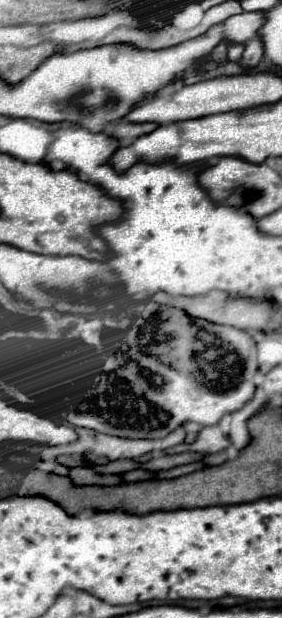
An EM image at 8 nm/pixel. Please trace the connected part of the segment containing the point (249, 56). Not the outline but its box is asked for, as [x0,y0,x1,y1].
[241,35,263,67]

